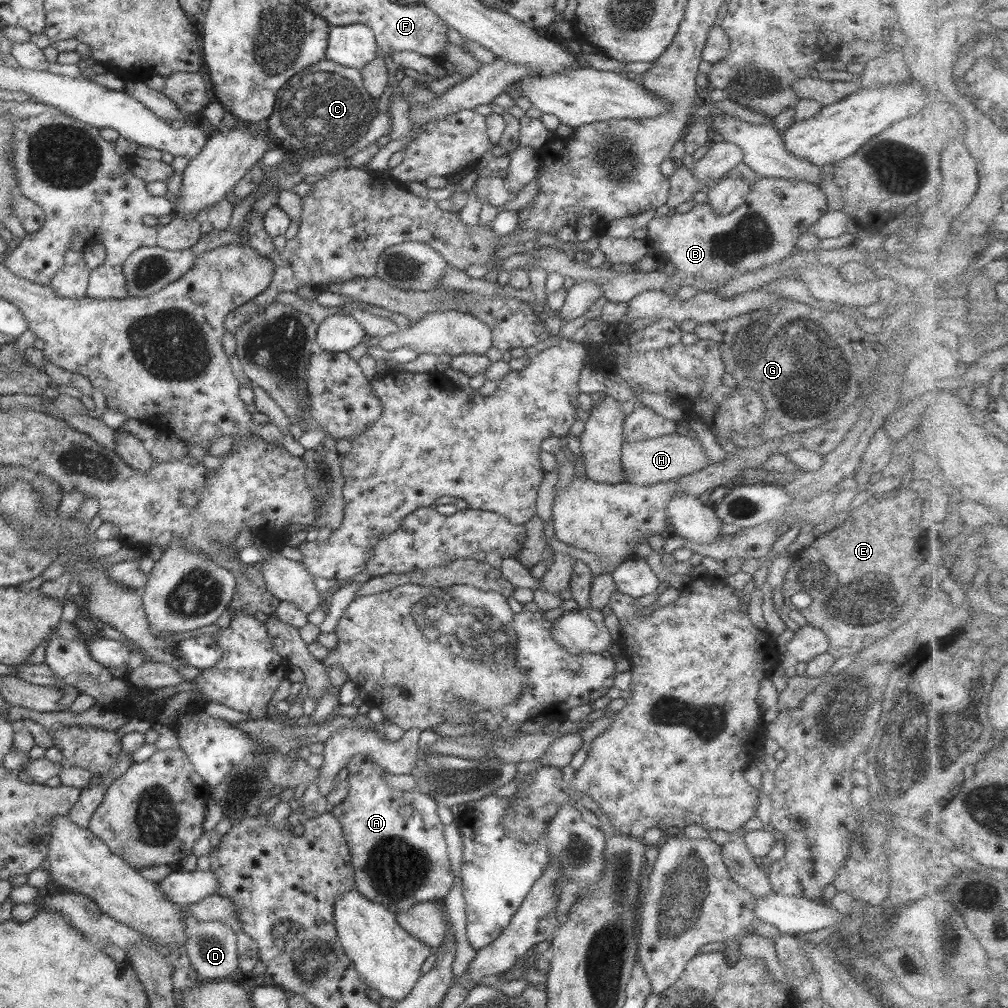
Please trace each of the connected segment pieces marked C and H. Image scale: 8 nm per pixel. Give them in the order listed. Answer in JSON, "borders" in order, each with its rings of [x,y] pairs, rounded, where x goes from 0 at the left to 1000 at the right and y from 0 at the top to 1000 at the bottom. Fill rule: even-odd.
{"borders":[[[[319,59],[313,63],[304,65],[281,82],[273,92],[273,105],[260,126],[272,137],[277,145],[301,151],[305,156],[319,153],[334,154],[341,152],[359,136],[369,116],[374,113],[370,96],[362,89],[357,69],[342,66]]],[[[681,431],[646,435],[627,440],[618,438],[615,445],[615,462],[621,472],[619,478],[631,482],[643,482],[668,477],[673,473],[692,468],[704,460],[698,449],[699,446],[693,438]]]]}

